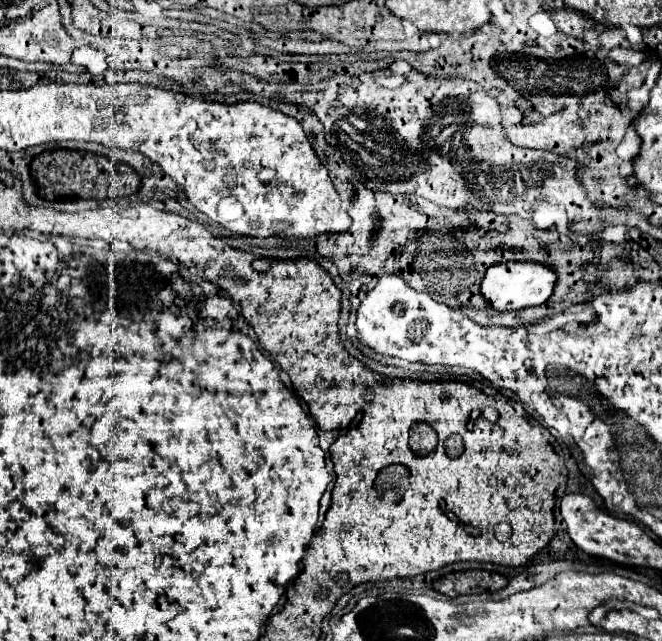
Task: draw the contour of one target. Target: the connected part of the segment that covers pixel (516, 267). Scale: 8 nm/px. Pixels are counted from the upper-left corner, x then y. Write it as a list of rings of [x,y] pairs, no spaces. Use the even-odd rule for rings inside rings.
[[[509,261],[509,263],[497,263],[491,265],[479,285],[481,297],[487,301],[487,305],[495,311],[521,311],[525,307],[535,307],[547,301],[553,293],[555,285],[555,273],[539,263],[529,261]]]

